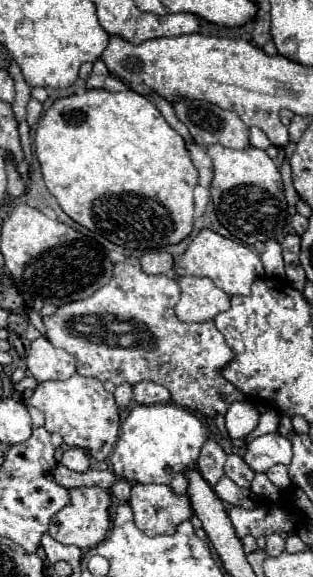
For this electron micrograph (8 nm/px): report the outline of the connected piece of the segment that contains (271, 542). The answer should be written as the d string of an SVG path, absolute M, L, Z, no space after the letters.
M269 535L265 553L271 557L279 557L283 551L285 551L285 539L281 535Z

